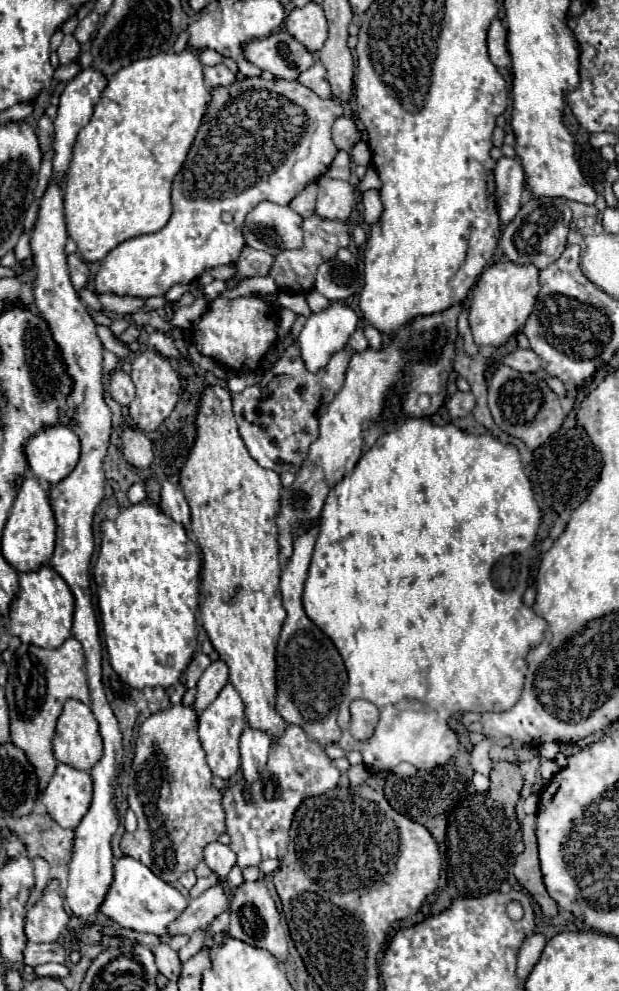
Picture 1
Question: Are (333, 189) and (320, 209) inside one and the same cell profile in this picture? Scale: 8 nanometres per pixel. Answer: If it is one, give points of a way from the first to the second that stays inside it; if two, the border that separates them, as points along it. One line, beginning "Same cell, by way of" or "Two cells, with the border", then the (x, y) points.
Same cell, by way of (336, 205)

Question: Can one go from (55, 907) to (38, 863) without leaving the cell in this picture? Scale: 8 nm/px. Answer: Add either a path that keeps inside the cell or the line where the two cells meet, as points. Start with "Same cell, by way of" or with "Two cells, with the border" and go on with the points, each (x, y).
Two cells, with the border (26, 912), (28, 912), (43, 897), (43, 892), (45, 891), (47, 884), (49, 884), (50, 879)

